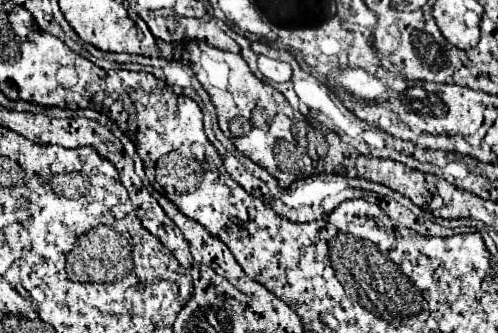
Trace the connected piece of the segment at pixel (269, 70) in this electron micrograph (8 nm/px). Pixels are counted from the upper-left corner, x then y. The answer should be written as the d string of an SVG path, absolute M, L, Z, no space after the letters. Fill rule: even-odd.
M259 55L259 57L257 57L257 63L259 63L259 71L261 71L269 81L273 81L273 83L285 83L285 81L289 81L291 75L293 75L289 63L271 59L271 57L267 57L267 55Z

